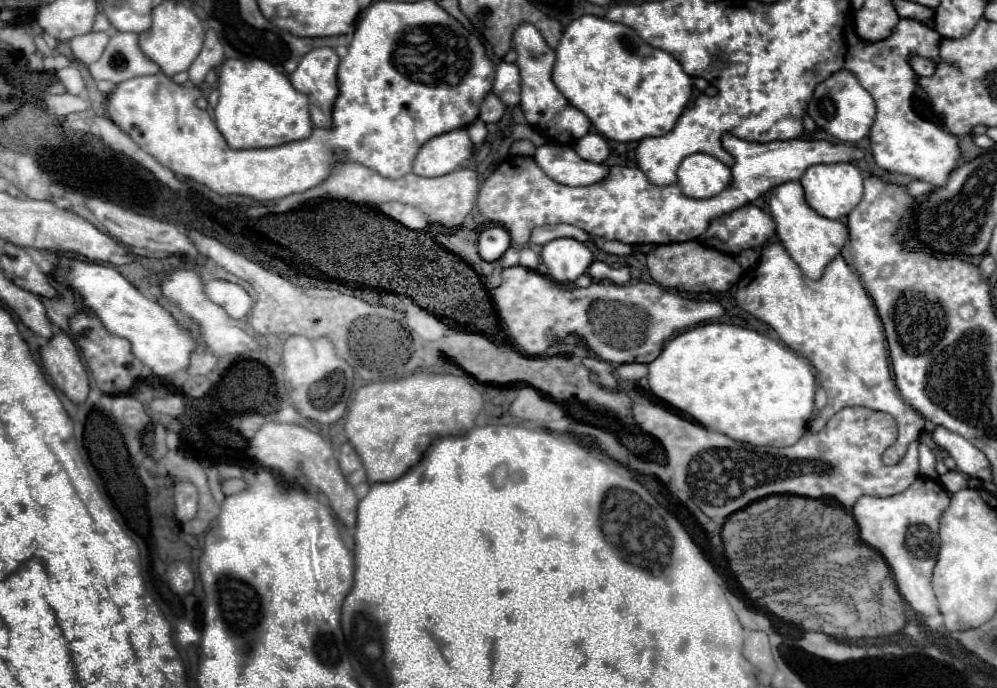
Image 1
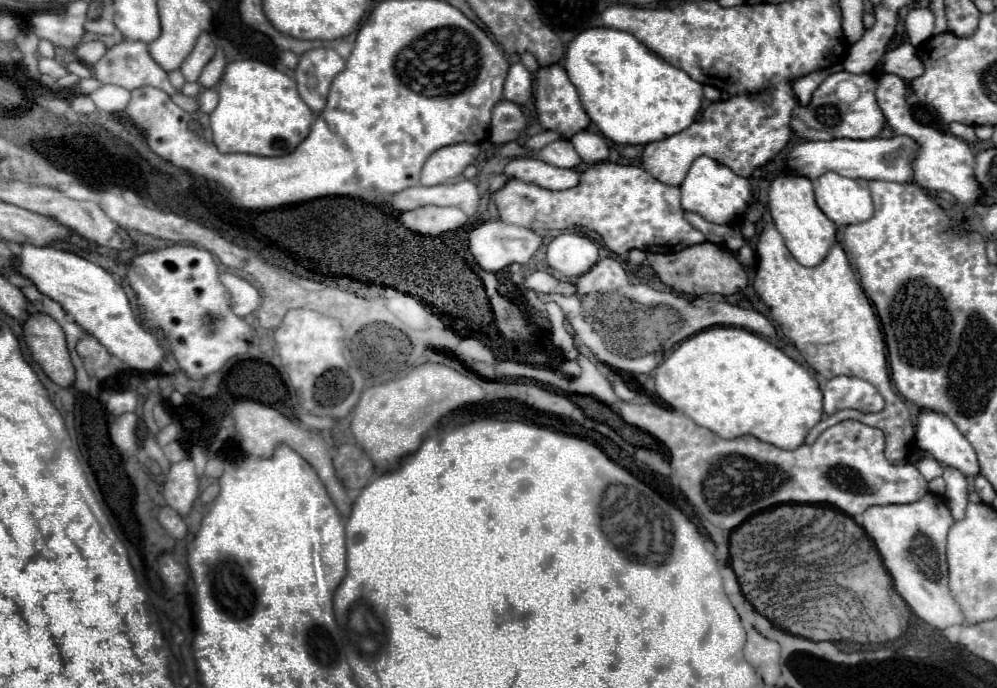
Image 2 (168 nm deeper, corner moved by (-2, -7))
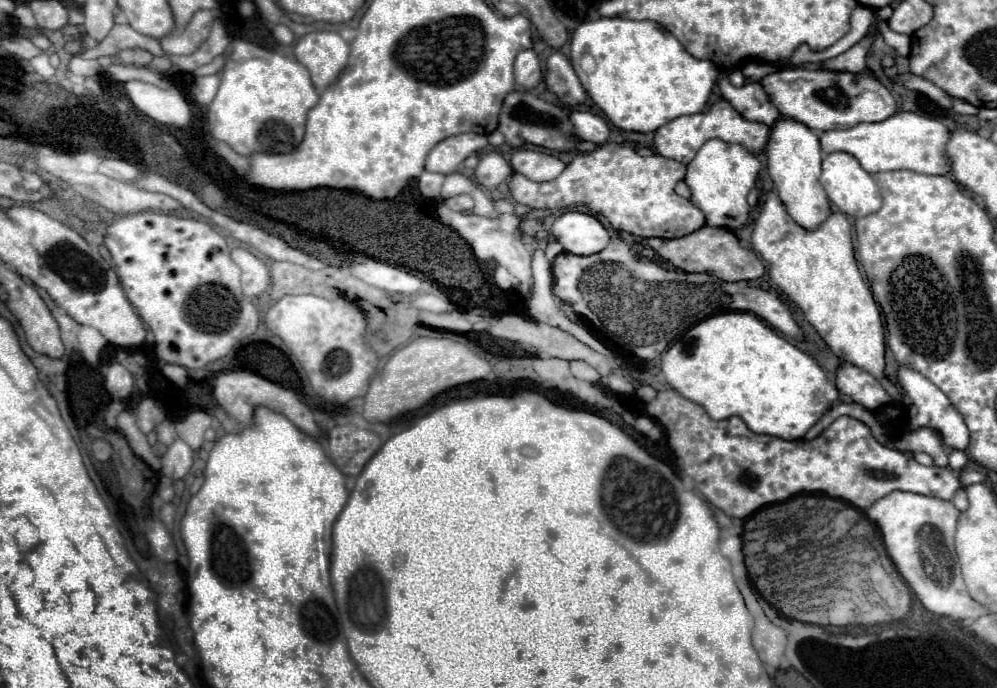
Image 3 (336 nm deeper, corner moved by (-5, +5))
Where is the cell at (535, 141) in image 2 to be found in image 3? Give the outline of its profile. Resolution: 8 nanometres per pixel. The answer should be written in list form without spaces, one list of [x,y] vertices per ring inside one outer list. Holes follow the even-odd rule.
[[[577,110],[571,114],[571,120],[573,120],[575,132],[577,132],[577,136],[581,136],[581,140],[587,140],[593,144],[605,144],[607,142],[609,126],[601,116]]]

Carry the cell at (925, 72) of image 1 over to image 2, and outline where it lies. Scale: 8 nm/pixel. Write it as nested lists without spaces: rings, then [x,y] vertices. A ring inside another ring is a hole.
[[[904,42],[902,46],[886,52],[884,58],[880,60],[880,64],[876,66],[876,70],[880,70],[880,68],[882,68],[882,72],[896,74],[896,76],[904,78],[906,82],[924,74],[924,64],[920,62],[916,48],[908,42]]]

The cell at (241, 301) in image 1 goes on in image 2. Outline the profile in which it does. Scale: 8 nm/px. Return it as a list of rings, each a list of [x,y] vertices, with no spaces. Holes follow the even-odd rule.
[[[222,272],[220,282],[226,286],[226,290],[230,294],[230,306],[236,316],[244,318],[260,306],[258,290],[252,284],[248,284],[246,280],[242,280],[230,272]]]

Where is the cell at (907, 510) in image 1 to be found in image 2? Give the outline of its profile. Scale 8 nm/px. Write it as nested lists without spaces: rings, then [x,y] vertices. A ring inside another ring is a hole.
[[[926,494],[918,502],[912,504],[888,504],[888,506],[870,506],[860,518],[860,526],[866,530],[866,534],[876,542],[884,566],[888,568],[890,576],[894,578],[894,586],[900,592],[900,596],[908,602],[912,612],[922,618],[926,624],[934,628],[948,628],[952,624],[964,624],[962,612],[958,612],[958,606],[948,594],[948,566],[946,566],[946,534],[950,524],[954,522],[946,502],[942,496]]]

